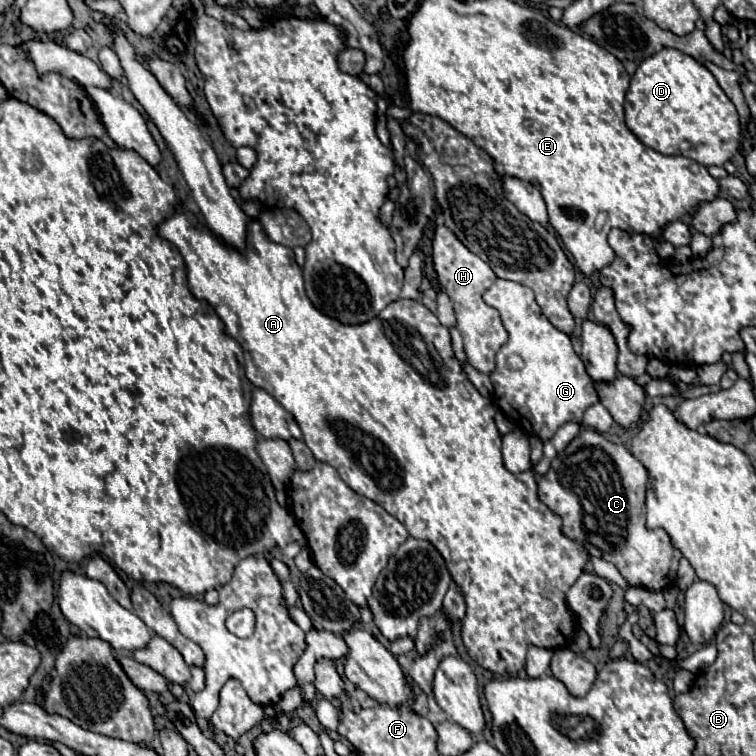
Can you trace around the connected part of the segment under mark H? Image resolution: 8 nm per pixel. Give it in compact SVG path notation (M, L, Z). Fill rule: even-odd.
M439 225L433 239L433 265L437 271L437 279L441 287L453 301L453 309L457 315L457 329L463 335L467 361L481 373L491 373L495 369L495 349L499 349L507 341L507 331L501 323L499 311L485 305L483 293L495 283L493 269L475 253L471 253L449 227Z

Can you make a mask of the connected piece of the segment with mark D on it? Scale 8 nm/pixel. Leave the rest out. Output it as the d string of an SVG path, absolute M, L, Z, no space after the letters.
M671 47L637 67L625 95L625 123L645 147L689 157L705 167L723 165L739 151L741 129L735 105L703 63Z

